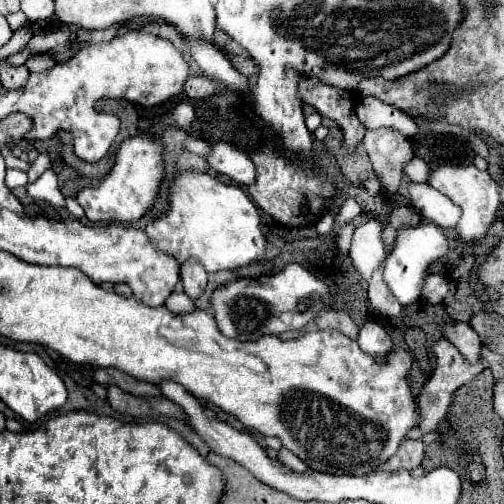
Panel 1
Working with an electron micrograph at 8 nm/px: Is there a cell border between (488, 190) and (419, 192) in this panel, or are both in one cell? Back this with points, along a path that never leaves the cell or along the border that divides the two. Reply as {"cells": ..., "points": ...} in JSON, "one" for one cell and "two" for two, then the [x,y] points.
{"cells":"two","points":[[428,182],[434,189],[447,195],[459,207],[460,216],[458,222],[455,222],[453,231]]}

